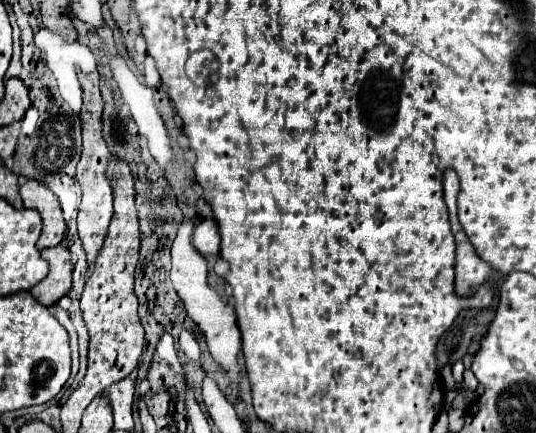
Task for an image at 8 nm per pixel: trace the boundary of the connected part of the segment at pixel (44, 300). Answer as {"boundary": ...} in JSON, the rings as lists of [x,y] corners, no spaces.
{"boundary":[[[53,246],[41,250],[41,256],[49,262],[49,274],[39,284],[35,284],[29,292],[45,306],[53,306],[71,290],[71,256],[63,246]]]}

